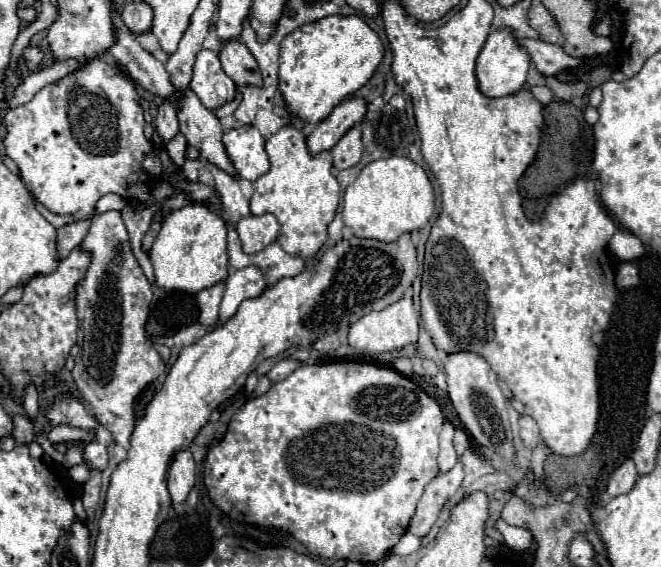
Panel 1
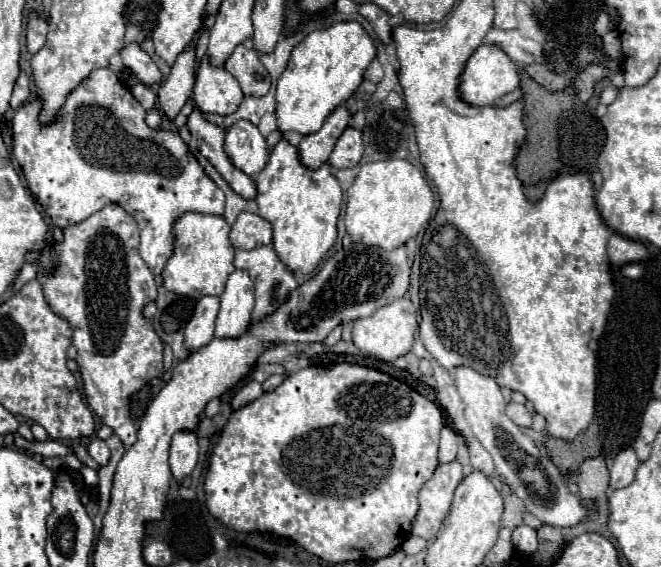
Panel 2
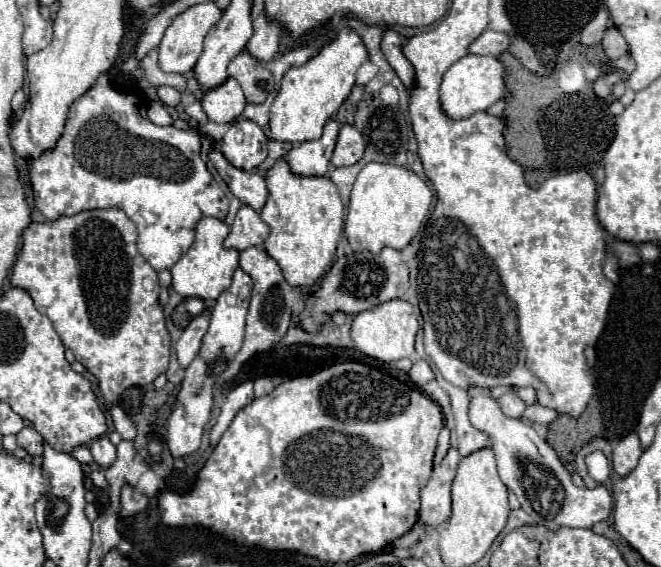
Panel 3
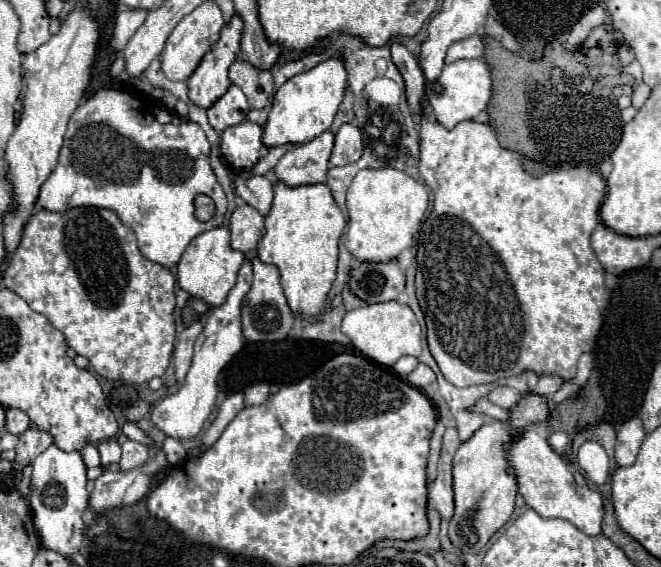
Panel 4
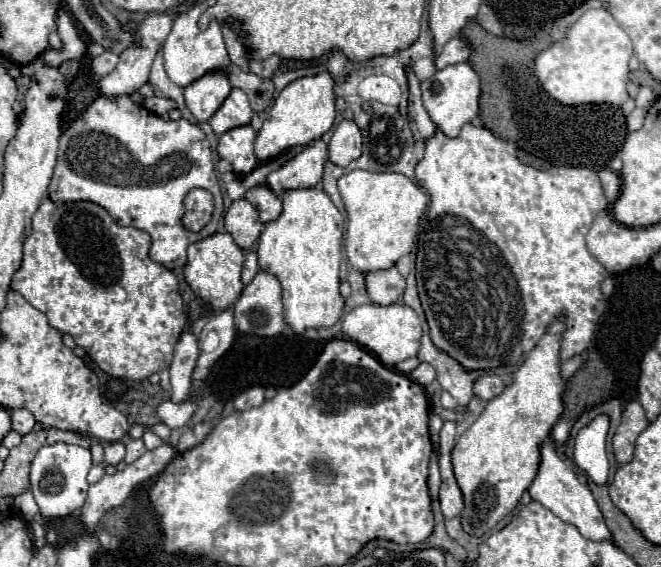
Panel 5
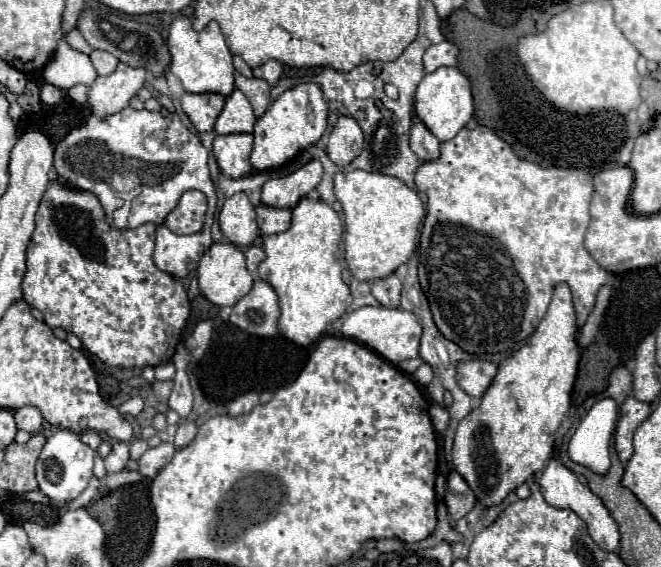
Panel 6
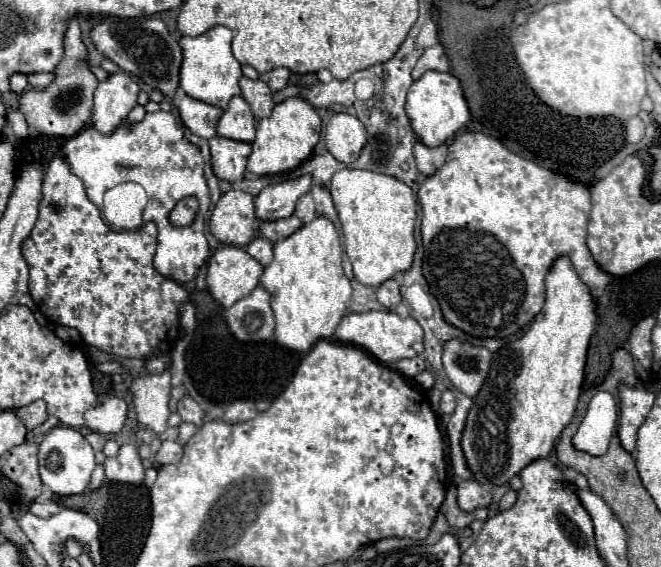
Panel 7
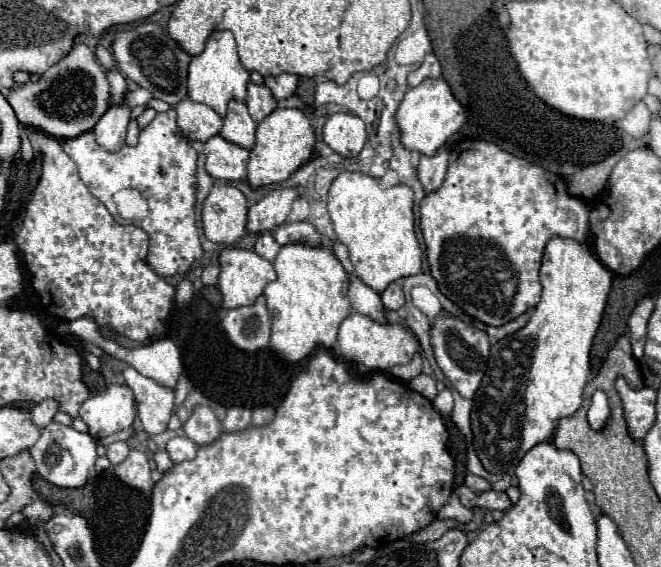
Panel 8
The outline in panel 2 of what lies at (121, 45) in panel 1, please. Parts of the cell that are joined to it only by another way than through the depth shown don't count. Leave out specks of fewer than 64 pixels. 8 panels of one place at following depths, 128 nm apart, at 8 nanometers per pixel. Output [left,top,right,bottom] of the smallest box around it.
[120,44,162,86]

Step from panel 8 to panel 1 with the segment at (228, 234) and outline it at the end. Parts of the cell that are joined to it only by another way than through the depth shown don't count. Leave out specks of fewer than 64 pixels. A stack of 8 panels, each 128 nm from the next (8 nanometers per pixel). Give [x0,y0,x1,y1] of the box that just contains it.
[236,214,280,254]

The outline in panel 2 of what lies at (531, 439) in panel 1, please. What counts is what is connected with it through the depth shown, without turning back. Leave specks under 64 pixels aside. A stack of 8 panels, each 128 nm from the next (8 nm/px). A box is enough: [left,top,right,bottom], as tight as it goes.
[506,402,532,426]

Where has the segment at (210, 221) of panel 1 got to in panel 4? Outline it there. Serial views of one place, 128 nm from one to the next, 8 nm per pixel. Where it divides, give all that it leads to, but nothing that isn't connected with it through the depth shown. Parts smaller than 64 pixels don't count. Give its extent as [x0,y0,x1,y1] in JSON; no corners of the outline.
[178,228,246,306]

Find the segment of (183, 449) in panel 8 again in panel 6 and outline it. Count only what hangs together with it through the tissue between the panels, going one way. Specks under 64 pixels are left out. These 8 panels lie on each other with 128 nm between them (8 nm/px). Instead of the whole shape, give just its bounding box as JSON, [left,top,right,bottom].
[138,442,176,478]

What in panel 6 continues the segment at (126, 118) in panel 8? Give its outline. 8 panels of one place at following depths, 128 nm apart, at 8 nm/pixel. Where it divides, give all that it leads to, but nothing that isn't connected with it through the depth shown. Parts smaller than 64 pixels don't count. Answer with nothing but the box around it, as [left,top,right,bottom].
[88,64,144,118]

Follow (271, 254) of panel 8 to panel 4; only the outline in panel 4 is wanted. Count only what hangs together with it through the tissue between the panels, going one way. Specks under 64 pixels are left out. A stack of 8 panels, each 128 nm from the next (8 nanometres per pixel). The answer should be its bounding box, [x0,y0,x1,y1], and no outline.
[152,260,252,440]

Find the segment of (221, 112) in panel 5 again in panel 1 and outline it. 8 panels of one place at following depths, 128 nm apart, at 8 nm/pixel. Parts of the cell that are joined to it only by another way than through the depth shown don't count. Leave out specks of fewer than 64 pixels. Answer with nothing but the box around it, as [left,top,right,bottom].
[192,50,236,110]

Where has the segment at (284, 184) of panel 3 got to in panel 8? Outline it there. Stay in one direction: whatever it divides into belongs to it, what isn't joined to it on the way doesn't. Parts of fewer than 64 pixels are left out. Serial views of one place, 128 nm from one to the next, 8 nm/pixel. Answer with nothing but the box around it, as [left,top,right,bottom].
[264,244,350,364]

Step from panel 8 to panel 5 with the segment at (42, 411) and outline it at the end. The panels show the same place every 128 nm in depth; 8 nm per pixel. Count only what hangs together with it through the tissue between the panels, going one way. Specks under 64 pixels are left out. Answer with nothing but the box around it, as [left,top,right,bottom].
[10,408,36,436]

